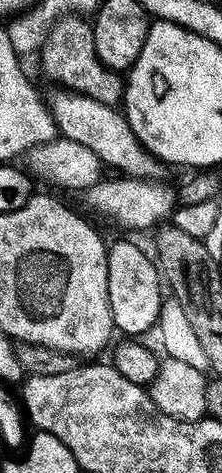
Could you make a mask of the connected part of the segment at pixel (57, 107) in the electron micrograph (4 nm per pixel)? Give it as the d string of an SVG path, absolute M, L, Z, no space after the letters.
M65 89L57 92L59 95L48 103L50 116L58 127L61 138L77 141L79 145L92 149L96 157L107 168L115 167L115 172L132 179L148 179L162 181L167 177L167 168L161 159L154 158L142 143L132 133L125 114L117 106L100 103L87 95L75 95Z

